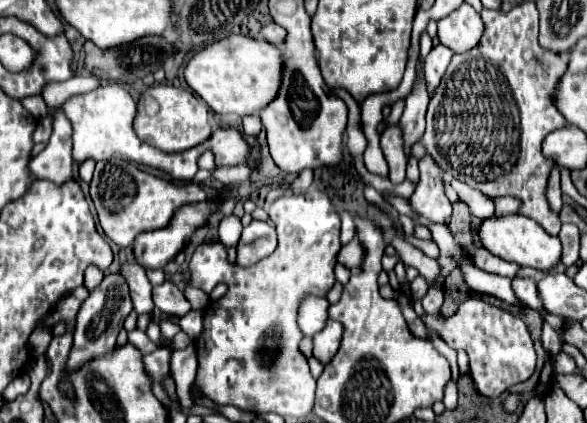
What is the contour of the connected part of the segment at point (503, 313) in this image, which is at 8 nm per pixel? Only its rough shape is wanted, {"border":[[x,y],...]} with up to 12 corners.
{"border":[[480,297],[428,315],[470,357],[484,397],[526,381],[536,353],[522,319]]}

